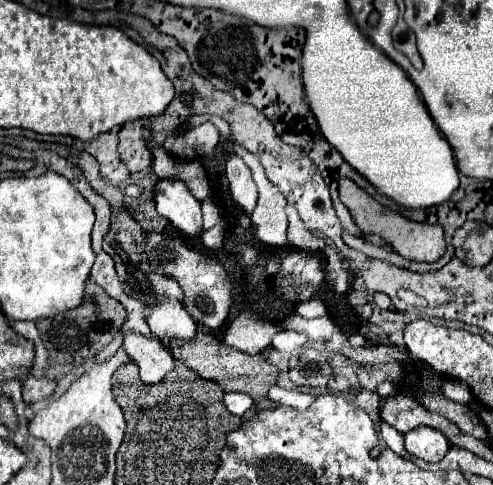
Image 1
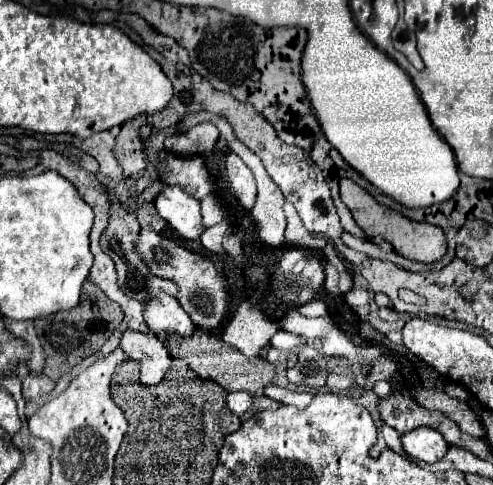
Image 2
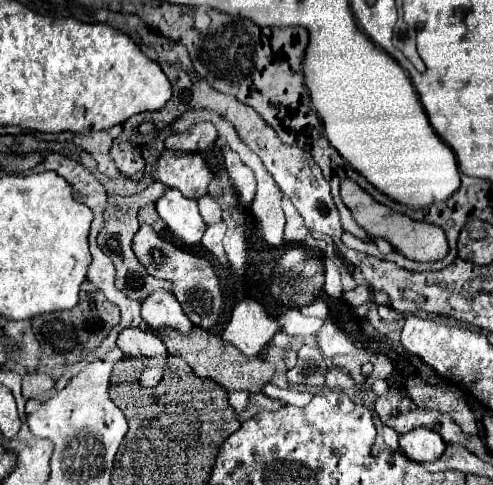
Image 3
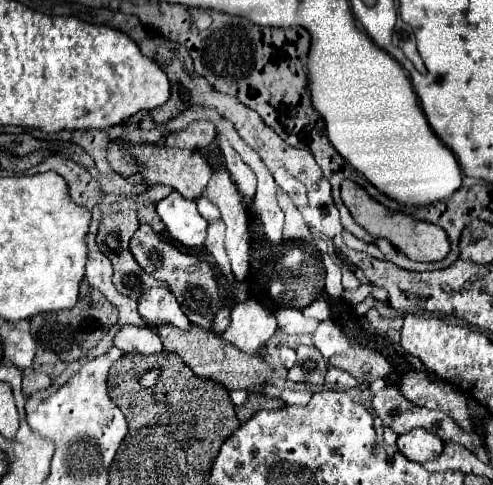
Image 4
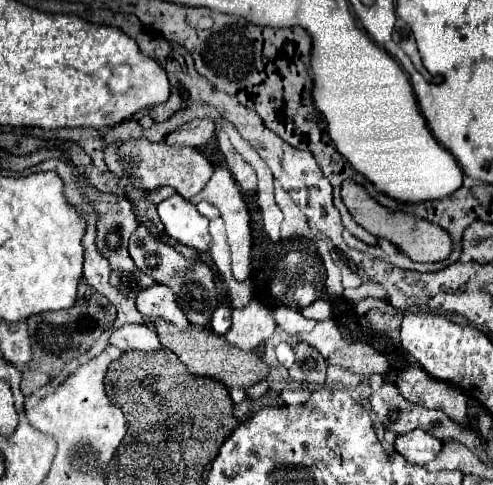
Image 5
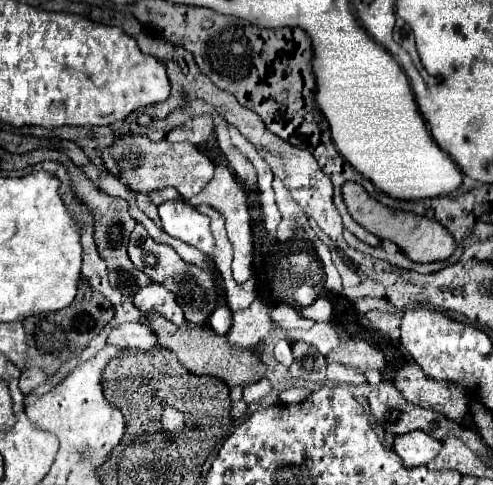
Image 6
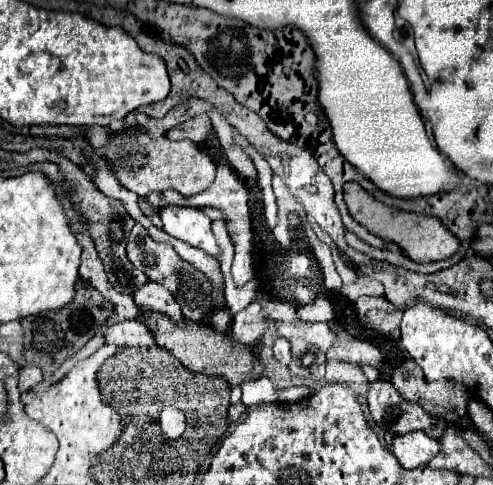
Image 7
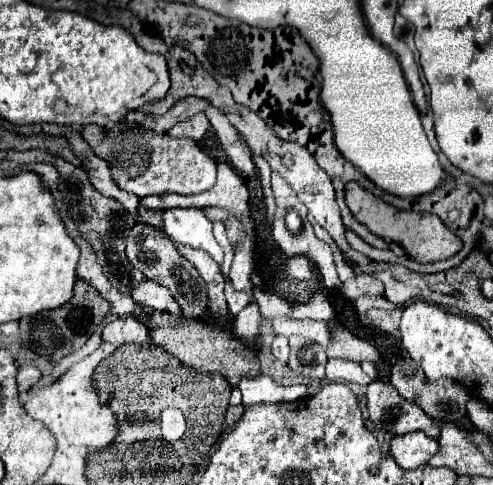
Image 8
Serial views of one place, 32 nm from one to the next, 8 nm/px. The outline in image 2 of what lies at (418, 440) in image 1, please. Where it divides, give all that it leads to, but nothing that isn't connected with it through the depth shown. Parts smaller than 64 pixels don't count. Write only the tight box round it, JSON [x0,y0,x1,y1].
[402,428,448,462]

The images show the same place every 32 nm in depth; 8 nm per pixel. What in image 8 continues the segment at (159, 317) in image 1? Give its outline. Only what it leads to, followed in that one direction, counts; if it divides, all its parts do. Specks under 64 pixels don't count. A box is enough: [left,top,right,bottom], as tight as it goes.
[132,280,182,316]

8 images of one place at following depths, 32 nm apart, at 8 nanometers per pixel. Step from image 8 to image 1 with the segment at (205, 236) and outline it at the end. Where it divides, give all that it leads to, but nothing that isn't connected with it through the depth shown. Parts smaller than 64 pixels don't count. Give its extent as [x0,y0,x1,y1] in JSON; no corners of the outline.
[156,180,202,236]

